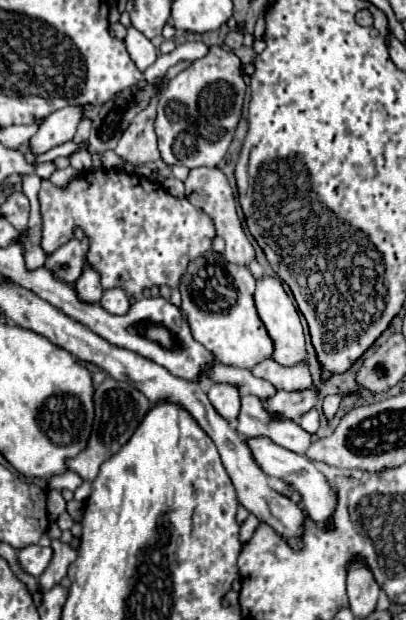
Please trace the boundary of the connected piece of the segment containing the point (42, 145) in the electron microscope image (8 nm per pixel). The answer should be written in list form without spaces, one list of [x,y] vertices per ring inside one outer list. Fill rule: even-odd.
[[[66,107],[66,109],[52,113],[38,127],[38,131],[30,137],[30,141],[28,141],[30,151],[34,155],[42,155],[56,145],[72,141],[80,119],[82,119],[82,109],[78,109],[78,107]]]

